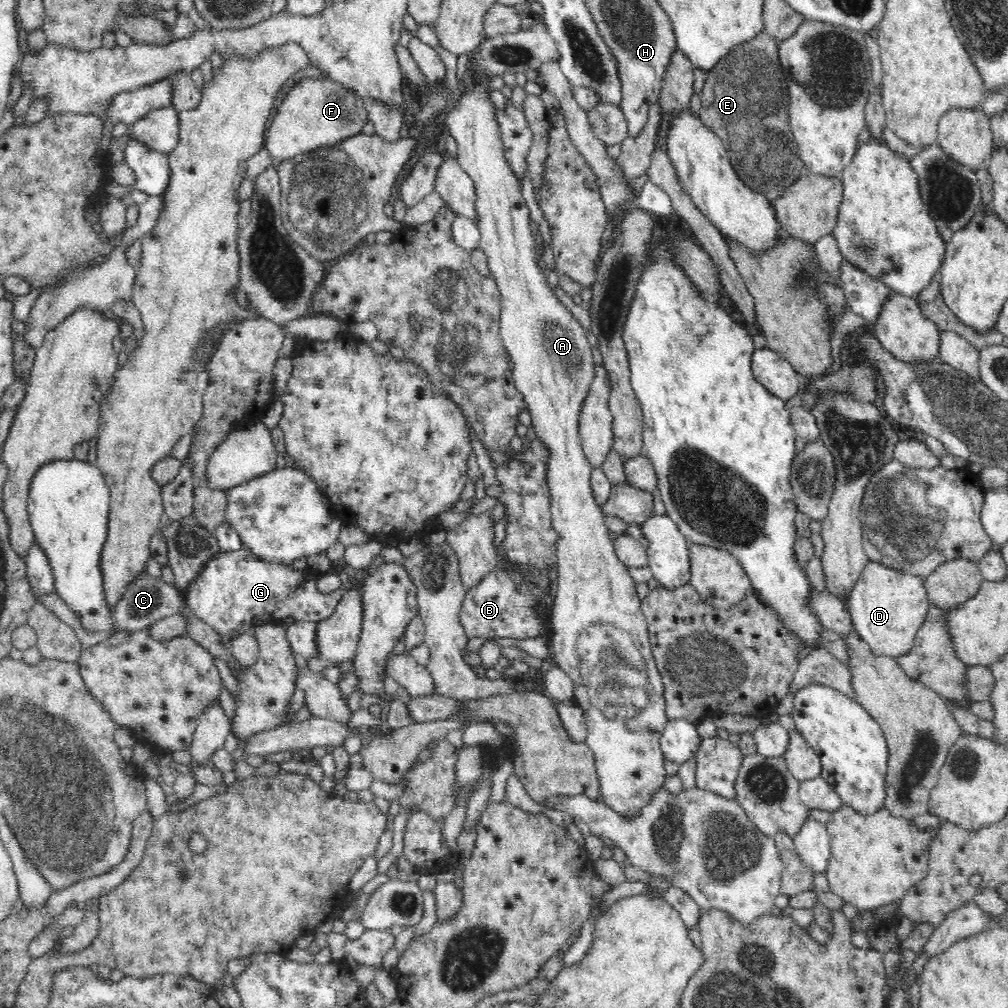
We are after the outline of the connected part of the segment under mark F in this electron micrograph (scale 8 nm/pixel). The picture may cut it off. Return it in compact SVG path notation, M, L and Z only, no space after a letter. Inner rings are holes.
M302 76L300 80L289 84L281 94L284 99L263 136L263 147L274 162L286 160L315 146L330 145L362 130L368 114L353 93L330 79Z

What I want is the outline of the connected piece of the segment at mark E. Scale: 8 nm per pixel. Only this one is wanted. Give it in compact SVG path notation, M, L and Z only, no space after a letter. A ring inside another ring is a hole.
M764 32L756 41L728 54L714 69L708 70L702 91L698 94L700 107L696 112L697 119L723 142L732 166L745 184L757 193L767 195L771 201L780 198L796 177L805 172L805 168L800 167L800 154L792 154L792 150L784 146L784 142L792 142L792 134L788 134L789 94L784 86L786 72L778 60L777 44Z

